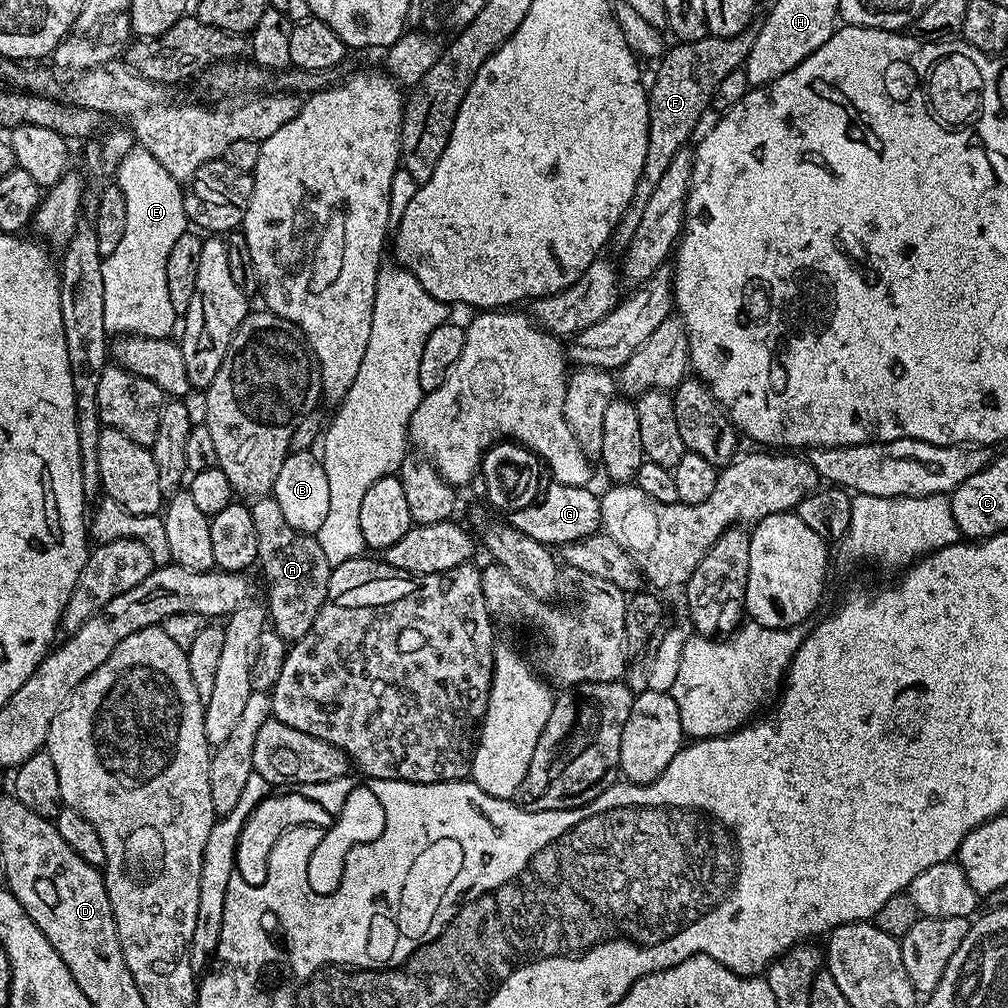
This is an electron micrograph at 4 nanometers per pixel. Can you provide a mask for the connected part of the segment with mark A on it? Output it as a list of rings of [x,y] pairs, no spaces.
[[[272,494],[253,499],[250,504],[254,530],[258,534],[258,560],[264,563],[268,579],[270,624],[287,642],[300,640],[314,626],[322,606],[330,599],[330,578],[333,565],[326,562],[326,553],[315,535],[299,532],[286,522],[279,502]]]

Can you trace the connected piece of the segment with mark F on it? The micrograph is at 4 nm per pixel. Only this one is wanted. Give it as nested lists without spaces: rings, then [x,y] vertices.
[[[709,34],[700,40],[673,43],[673,48],[659,57],[660,65],[656,68],[656,77],[653,78],[652,84],[650,80],[650,87],[646,92],[648,124],[656,124],[656,120],[660,120],[660,124],[664,124],[668,132],[676,132],[676,140],[672,140],[672,144],[660,144],[660,140],[656,140],[656,144],[646,142],[646,149],[652,148],[652,152],[646,152],[645,169],[665,169],[677,152],[685,147],[688,135],[695,130],[708,99],[711,96],[713,99],[718,81],[728,72],[737,71],[745,63],[752,39],[753,37],[748,34],[738,36]]]

